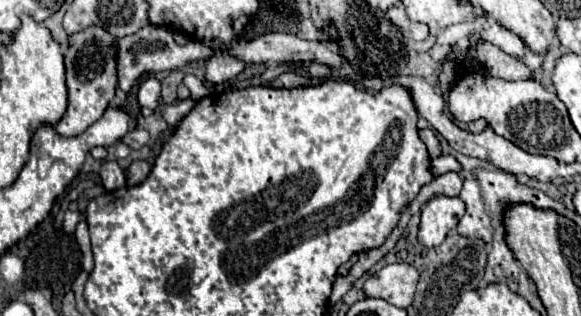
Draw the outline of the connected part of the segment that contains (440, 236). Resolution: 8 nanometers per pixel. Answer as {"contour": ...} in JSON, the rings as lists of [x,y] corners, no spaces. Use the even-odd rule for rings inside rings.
{"contour":[[[434,196],[422,210],[418,240],[428,248],[442,244],[448,232],[456,228],[458,220],[464,216],[464,208],[466,204],[462,204],[458,196],[456,198]]]}

